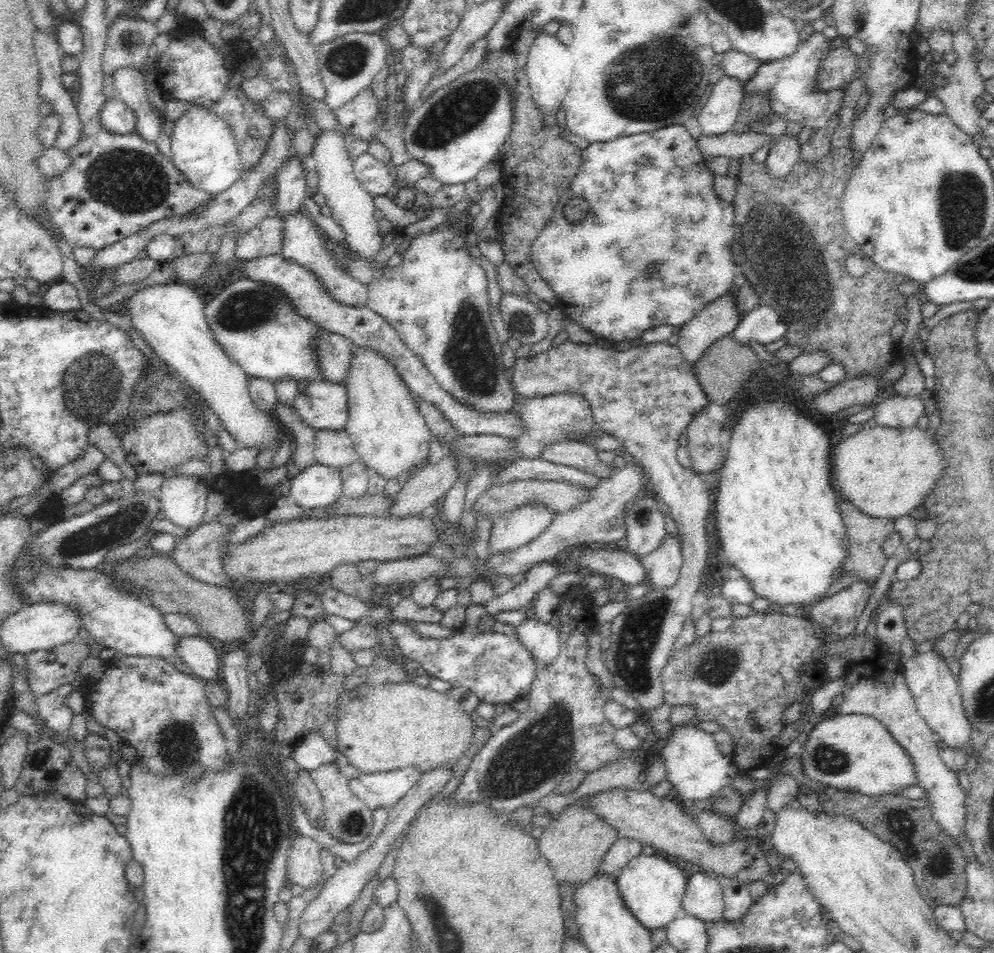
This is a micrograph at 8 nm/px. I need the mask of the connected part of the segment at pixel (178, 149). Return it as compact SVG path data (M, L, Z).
M194 104L180 118L175 120L174 128L169 136L171 140L171 162L189 180L194 188L220 194L230 188L243 174L244 168L240 160L232 129L217 114Z

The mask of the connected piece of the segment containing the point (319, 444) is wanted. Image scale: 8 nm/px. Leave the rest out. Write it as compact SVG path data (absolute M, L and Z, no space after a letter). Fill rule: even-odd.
M346 429L315 431L313 449L315 462L324 466L342 467L360 462Z

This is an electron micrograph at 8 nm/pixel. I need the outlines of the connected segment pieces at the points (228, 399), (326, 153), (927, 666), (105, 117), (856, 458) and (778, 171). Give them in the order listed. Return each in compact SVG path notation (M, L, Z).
M166 282L149 285L132 294L123 304L128 310L126 314L130 316L132 327L138 330L154 353L200 394L238 446L257 446L261 451L278 444L283 426L271 413L259 412L255 408L248 393L251 376L232 361L215 340L205 317L205 304L189 284Z
M329 130L322 131L315 139L311 152L311 166L318 173L317 192L324 194L332 218L344 230L344 243L349 251L359 254L359 259L374 259L374 256L383 249L383 235L378 231L378 220L374 218L374 196L368 194L354 176L353 160L348 155L345 137L340 131Z
M935 650L918 653L910 658L902 657L900 660L906 682L918 714L926 721L932 732L938 736L938 740L944 741L954 751L962 751L971 743L971 724L965 715L965 710L959 693L958 681L948 667L948 662Z
M109 98L99 112L102 128L115 134L128 134L135 130L136 115L121 100Z
M876 425L864 427L849 437L843 437L832 451L833 483L840 484L839 498L847 500L862 513L874 518L896 518L912 513L920 504L927 502L926 496L937 483L944 470L943 454L935 442L935 431L921 431L917 426L910 428L886 428Z
M780 135L776 142L771 143L765 165L772 178L784 178L799 162L800 143L797 136Z

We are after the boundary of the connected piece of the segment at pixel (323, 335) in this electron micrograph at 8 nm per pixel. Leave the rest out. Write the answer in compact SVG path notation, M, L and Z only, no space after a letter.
M322 330L313 339L313 349L321 378L330 382L346 382L355 345L340 334Z

